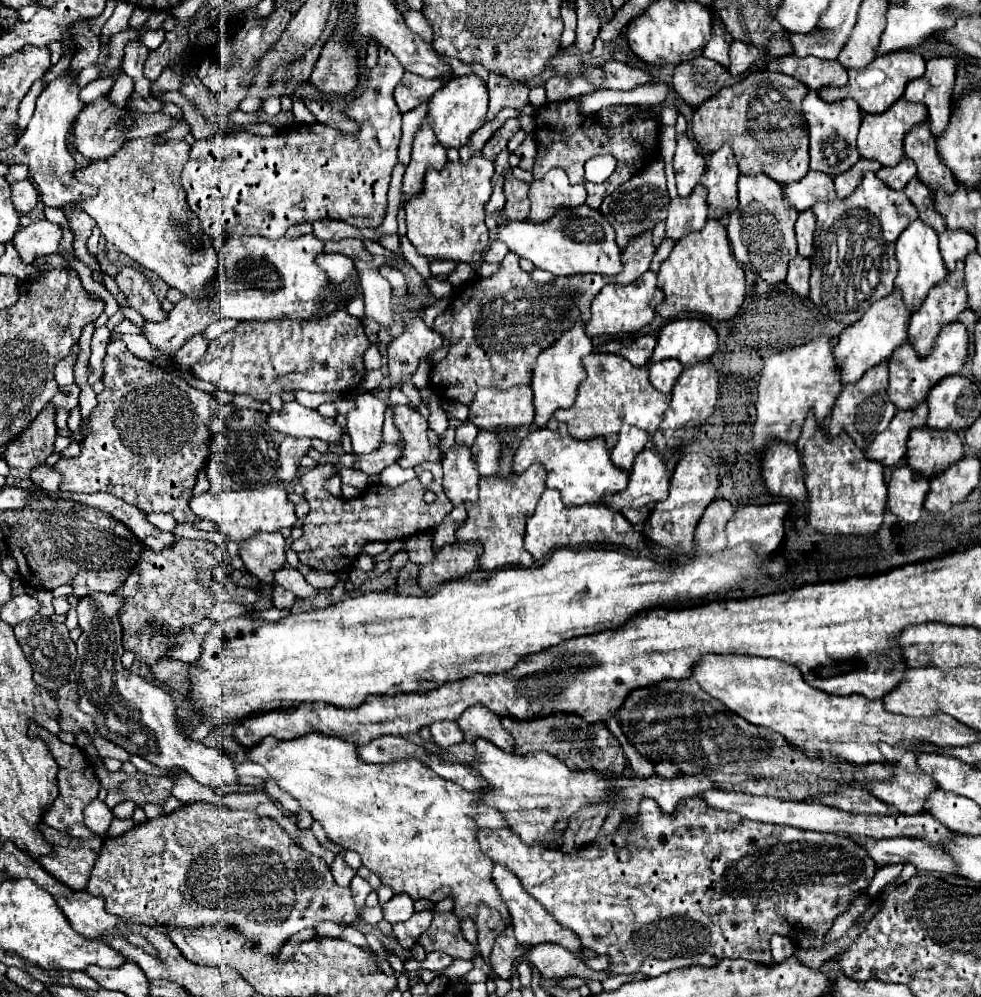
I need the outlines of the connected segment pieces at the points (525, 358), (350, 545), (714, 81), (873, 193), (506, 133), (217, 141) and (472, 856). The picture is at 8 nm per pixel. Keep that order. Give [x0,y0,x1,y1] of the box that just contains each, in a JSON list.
[[431,232,655,406],[293,462,453,572],[673,56,735,108],[809,158,917,326],[481,118,521,162],[181,46,405,240],[245,734,531,980]]

